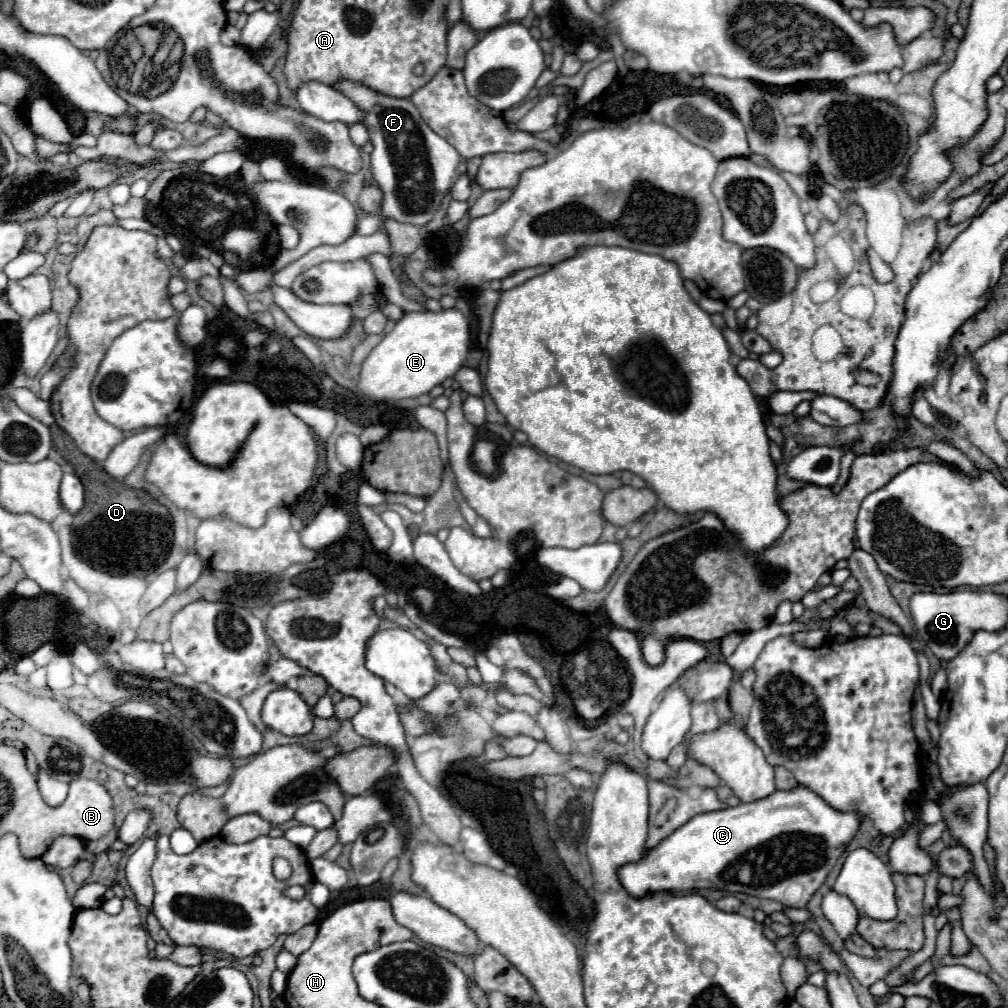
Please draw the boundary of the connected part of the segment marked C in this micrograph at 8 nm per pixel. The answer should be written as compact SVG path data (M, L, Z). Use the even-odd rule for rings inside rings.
M804 786L790 792L776 790L764 800L694 816L638 862L620 866L618 882L634 898L654 892L718 888L730 894L744 892L770 898L788 908L806 908L838 856L854 838L858 826L858 814L830 808L818 794Z

